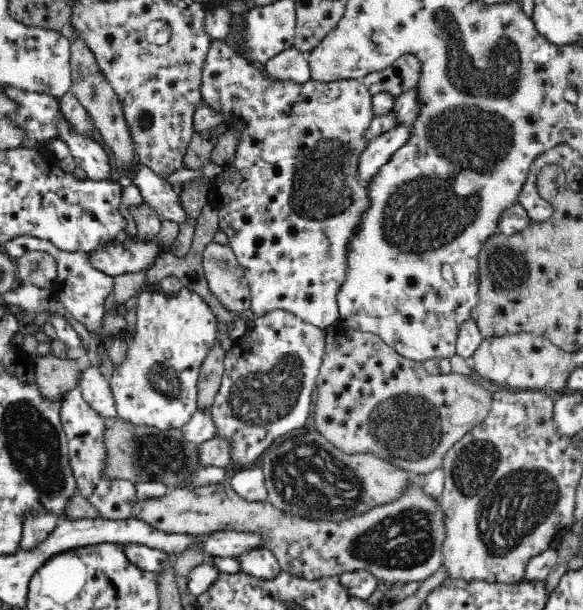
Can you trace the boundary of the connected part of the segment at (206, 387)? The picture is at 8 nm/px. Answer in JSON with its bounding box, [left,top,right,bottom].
[199,341,226,406]

